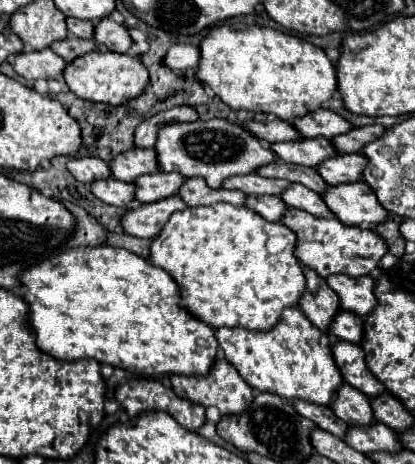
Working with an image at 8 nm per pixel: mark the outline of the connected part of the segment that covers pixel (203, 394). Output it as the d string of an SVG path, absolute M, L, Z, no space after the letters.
M217 356L217 360L213 362L211 370L205 376L181 376L181 374L171 374L171 388L177 396L191 400L195 404L203 404L203 406L215 406L219 408L219 412L223 416L227 414L237 414L243 412L243 408L247 408L247 404L253 400L253 392L251 386L239 376L239 372L223 358Z

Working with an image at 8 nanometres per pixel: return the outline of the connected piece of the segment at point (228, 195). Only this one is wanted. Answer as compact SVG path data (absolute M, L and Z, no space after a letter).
M187 178L179 188L179 198L187 206L209 206L217 202L229 202L233 206L243 206L245 194L239 190L225 190L225 188L207 188L199 178Z

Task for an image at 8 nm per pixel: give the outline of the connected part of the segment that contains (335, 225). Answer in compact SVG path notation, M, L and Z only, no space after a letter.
M287 208L281 224L285 224L289 230L297 234L297 244L295 244L295 258L319 272L319 276L327 278L331 274L347 274L347 276L365 276L373 268L377 268L377 262L381 256L387 252L387 244L383 242L381 236L373 230L359 230L357 226L343 226L339 220L333 218L317 218L309 212L297 210L297 208Z

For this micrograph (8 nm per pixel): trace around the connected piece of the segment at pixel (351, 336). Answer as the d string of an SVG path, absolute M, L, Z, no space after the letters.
M339 310L335 314L335 320L331 322L327 334L345 340L345 342L353 342L359 344L359 338L363 336L363 322L359 316L355 316L353 312L347 310Z

